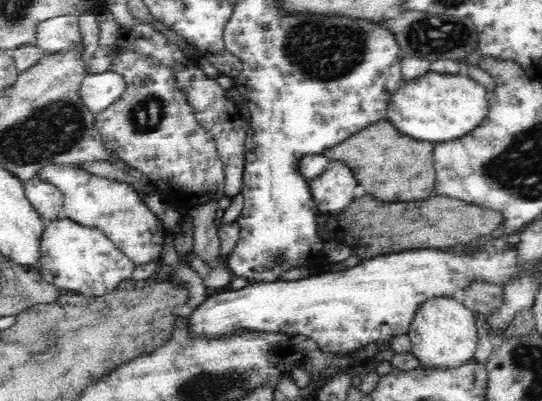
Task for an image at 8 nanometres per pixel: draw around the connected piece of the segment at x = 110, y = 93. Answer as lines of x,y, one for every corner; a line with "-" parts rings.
111,68
102,73
87,74
82,82
81,96
90,110
99,114
116,103
126,87
126,76

